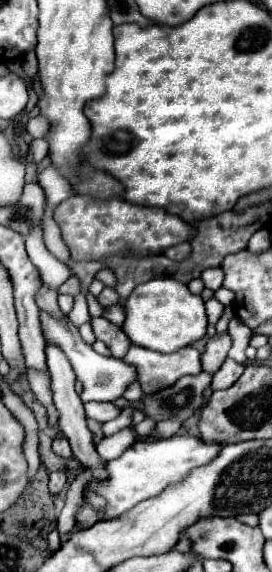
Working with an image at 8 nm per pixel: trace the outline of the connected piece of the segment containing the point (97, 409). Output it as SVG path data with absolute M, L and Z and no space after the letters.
M86 402L84 408L86 408L88 418L94 418L102 424L114 420L122 412L122 408L118 408L116 404L110 404L110 402Z

